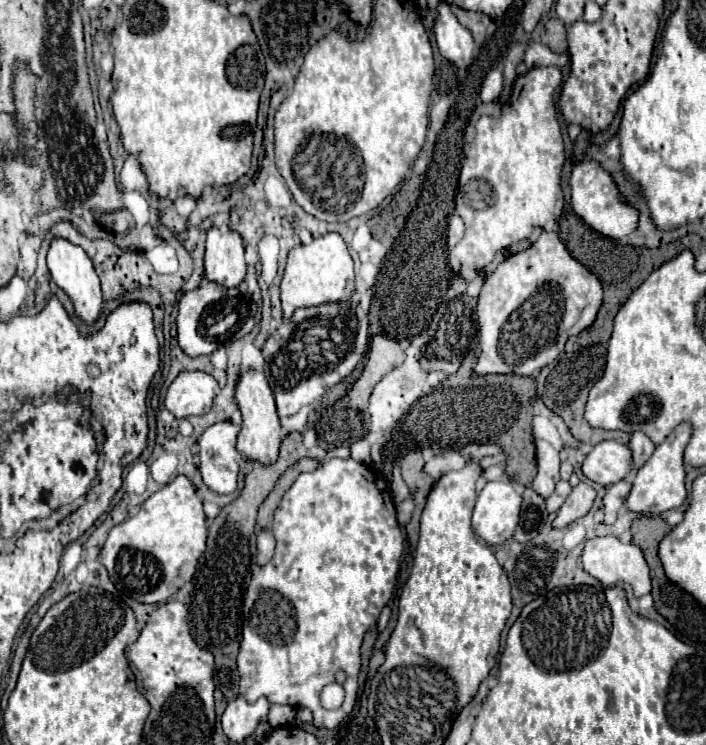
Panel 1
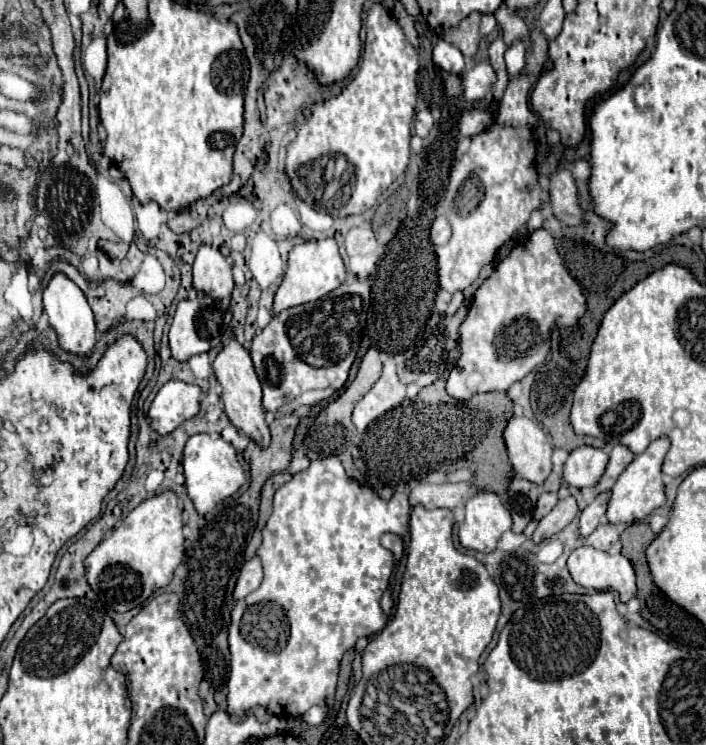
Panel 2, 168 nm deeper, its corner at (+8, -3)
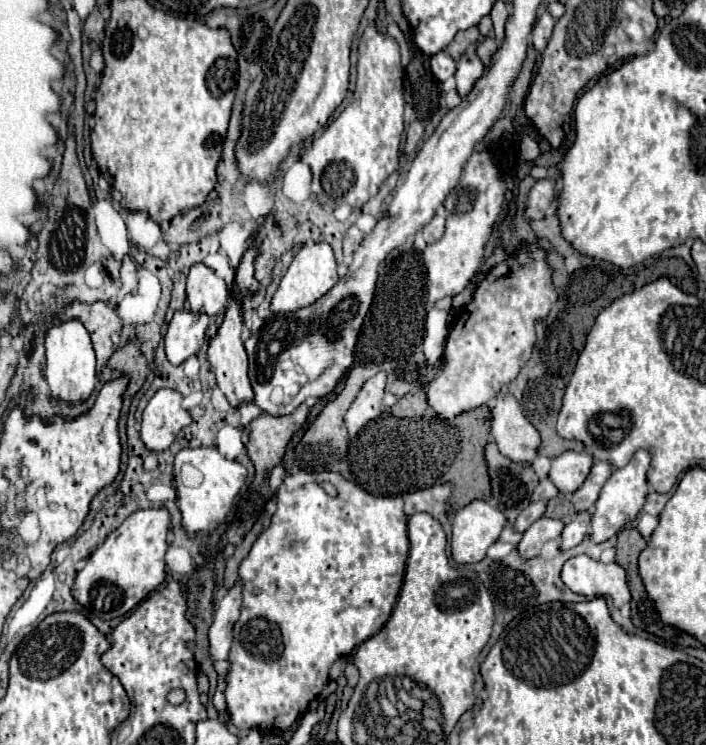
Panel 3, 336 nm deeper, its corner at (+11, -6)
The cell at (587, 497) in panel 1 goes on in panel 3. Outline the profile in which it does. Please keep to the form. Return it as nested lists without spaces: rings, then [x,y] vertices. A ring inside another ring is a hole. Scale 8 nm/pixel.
[[[539,518],[537,522],[531,524],[529,530],[525,530],[523,540],[517,544],[517,550],[523,558],[535,558],[539,556],[539,550],[545,542],[557,538],[563,530],[563,522],[555,518]]]

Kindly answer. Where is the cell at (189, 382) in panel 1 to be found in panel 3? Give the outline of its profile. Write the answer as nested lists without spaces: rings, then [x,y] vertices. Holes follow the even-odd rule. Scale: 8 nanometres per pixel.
[[[161,388],[149,400],[141,418],[141,440],[149,450],[169,448],[181,428],[191,424],[191,414],[181,406],[183,396],[177,390]]]

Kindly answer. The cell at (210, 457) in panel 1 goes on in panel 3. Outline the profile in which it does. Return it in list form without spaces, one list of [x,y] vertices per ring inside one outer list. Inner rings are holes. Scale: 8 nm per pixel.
[[[199,446],[199,448],[183,448],[175,456],[175,484],[177,484],[177,502],[183,514],[183,526],[189,534],[195,534],[199,530],[209,532],[213,530],[219,522],[225,520],[233,498],[241,490],[247,478],[247,468],[241,466],[235,460],[227,460],[225,456],[219,454],[215,446]],[[189,464],[201,474],[199,484],[185,484],[183,482],[183,466]]]

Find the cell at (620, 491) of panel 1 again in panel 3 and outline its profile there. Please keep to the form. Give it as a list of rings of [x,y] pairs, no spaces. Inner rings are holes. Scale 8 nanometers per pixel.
[[[585,510],[585,512],[579,512],[573,522],[569,522],[561,534],[563,538],[563,544],[561,544],[561,550],[569,550],[573,546],[577,546],[589,532],[589,522],[591,522],[591,512]]]

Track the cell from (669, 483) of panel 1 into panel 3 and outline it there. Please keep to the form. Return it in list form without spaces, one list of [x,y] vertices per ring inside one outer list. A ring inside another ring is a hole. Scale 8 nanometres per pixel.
[[[639,450],[639,452],[635,452],[635,456],[629,460],[627,466],[617,468],[611,474],[611,478],[605,482],[605,486],[599,494],[599,500],[595,502],[595,512],[591,518],[591,540],[593,542],[609,540],[613,534],[617,534],[625,526],[625,522],[637,518],[637,514],[641,512],[641,508],[645,506],[645,500],[647,500],[649,464],[651,464],[651,454],[647,450]]]

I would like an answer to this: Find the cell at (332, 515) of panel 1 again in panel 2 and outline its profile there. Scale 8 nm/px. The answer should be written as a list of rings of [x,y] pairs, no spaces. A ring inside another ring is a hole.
[[[324,457],[324,459],[316,459],[310,463],[308,469],[296,473],[292,477],[292,481],[288,481],[284,487],[280,487],[274,495],[274,511],[262,531],[262,545],[258,547],[258,557],[262,561],[264,567],[264,579],[262,585],[252,591],[252,595],[240,599],[240,603],[234,605],[232,609],[232,623],[228,629],[228,643],[230,643],[230,677],[228,677],[228,713],[230,715],[244,715],[246,711],[250,711],[252,707],[260,705],[264,709],[268,709],[270,713],[278,715],[280,709],[284,709],[286,713],[292,715],[302,715],[304,711],[308,711],[312,705],[322,703],[324,699],[334,699],[334,691],[336,691],[336,679],[338,679],[338,665],[342,655],[354,647],[354,643],[360,637],[370,637],[374,633],[378,633],[386,623],[388,623],[388,615],[382,611],[380,607],[380,599],[382,593],[386,591],[388,583],[390,583],[390,575],[392,575],[392,565],[394,565],[394,557],[388,549],[384,549],[380,545],[380,537],[384,533],[396,533],[402,539],[406,539],[408,535],[408,521],[410,521],[410,505],[408,505],[408,495],[404,491],[396,491],[388,501],[380,499],[378,493],[366,485],[360,485],[356,481],[352,481],[340,459],[338,457]]]

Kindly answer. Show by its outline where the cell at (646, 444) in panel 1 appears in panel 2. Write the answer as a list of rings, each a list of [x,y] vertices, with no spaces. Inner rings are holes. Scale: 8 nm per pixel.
[[[612,447],[610,451],[610,459],[608,459],[608,465],[606,465],[606,471],[604,475],[600,477],[600,481],[596,483],[594,487],[594,493],[602,493],[602,491],[610,491],[612,489],[612,483],[616,483],[620,471],[624,471],[624,467],[628,467],[628,463],[634,459],[634,455],[628,451],[628,447]]]

